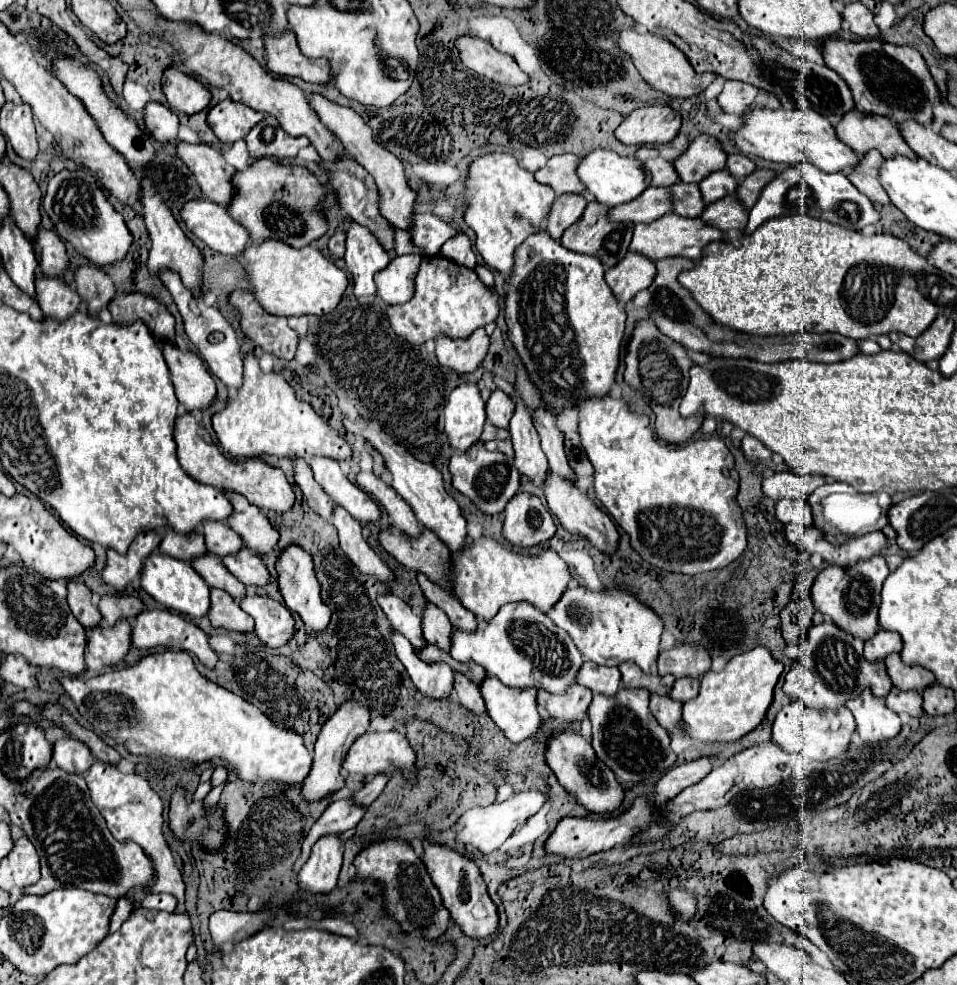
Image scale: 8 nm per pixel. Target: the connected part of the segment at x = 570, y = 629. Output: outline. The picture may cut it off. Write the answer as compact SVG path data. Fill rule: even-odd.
M579 584L567 586L559 602L547 616L563 628L575 642L577 650L601 666L619 666L625 660L635 662L643 672L651 672L659 656L659 642L663 634L663 620L645 606L635 594L613 586L601 592L589 590Z

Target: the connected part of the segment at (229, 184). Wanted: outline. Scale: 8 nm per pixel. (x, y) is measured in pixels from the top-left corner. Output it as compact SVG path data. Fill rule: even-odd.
M179 142L177 154L195 174L207 200L217 202L221 206L231 204L235 194L233 176L237 174L237 170L225 162L223 154L217 148L209 144Z

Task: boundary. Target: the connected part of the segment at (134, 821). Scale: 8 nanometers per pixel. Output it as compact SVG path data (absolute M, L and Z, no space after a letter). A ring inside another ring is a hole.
M95 760L93 766L87 770L85 782L87 782L89 790L91 790L91 800L93 800L93 804L99 808L101 816L103 816L105 822L107 822L109 832L111 832L119 842L133 840L133 842L137 842L145 852L151 854L153 864L155 864L155 870L157 870L157 880L155 880L155 884L149 886L151 890L147 890L147 894L169 892L169 894L173 894L173 896L179 900L179 906L177 906L175 912L185 910L185 906L183 906L185 884L183 884L181 874L179 874L179 870L177 870L177 866L175 866L171 848L169 848L169 844L165 842L163 832L161 832L161 824L163 824L161 798L153 792L153 788L149 786L149 782L147 782L143 776L139 776L137 772L123 774L123 772L119 772L119 768L117 768L115 764L107 764L107 762L99 762L99 760Z

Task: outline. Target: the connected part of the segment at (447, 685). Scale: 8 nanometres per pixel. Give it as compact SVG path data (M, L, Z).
M391 630L391 640L397 652L397 658L407 668L413 684L429 698L433 700L445 700L453 686L453 670L445 662L423 662L415 652L411 642L399 634L397 630Z

